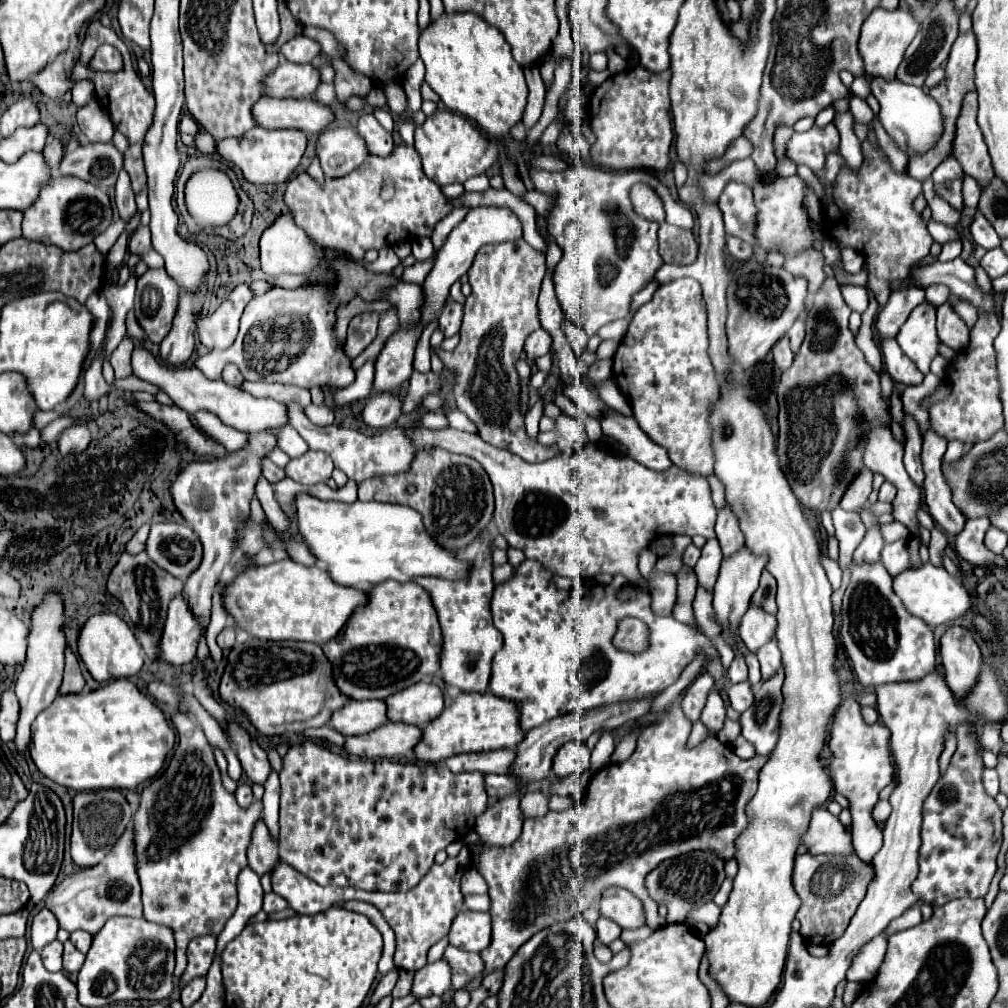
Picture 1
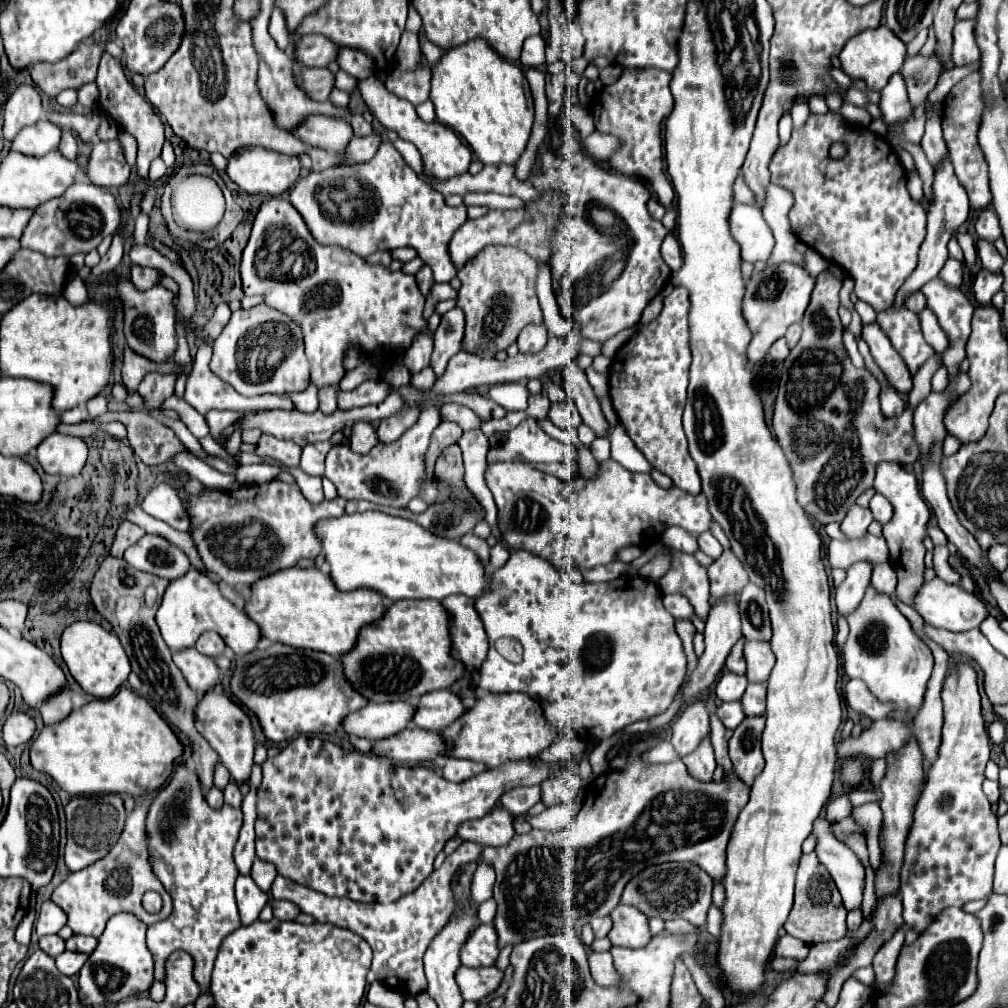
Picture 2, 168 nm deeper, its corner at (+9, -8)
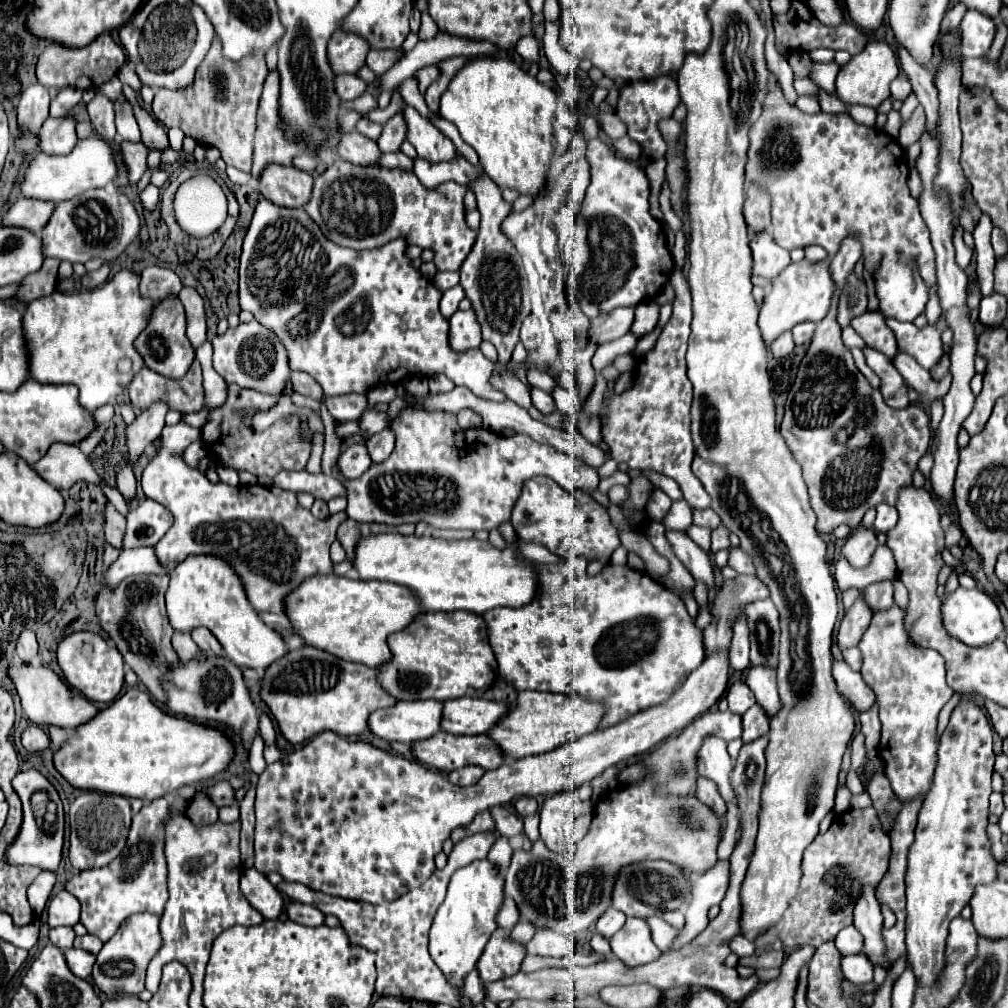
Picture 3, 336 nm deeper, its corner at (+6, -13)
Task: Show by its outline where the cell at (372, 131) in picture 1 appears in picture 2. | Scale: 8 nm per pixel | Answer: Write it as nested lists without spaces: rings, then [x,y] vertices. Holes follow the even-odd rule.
[[[352,115],[350,125],[354,129],[354,135],[358,135],[358,137],[366,137],[372,133],[372,125],[362,115]]]

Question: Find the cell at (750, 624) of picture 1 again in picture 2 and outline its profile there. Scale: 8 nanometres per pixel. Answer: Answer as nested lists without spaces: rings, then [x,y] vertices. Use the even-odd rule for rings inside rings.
[[[746,641],[746,677],[750,683],[764,683],[774,667],[774,653],[768,643]]]

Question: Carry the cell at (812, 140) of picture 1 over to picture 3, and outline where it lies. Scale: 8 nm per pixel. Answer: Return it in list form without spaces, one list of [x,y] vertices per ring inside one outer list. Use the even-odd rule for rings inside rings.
[[[775,78],[769,80],[769,94],[763,104],[761,118],[753,124],[749,146],[749,162],[747,162],[747,180],[765,186],[771,194],[771,214],[773,214],[773,238],[785,248],[805,248],[811,244],[823,246],[833,258],[841,246],[841,242],[849,236],[857,238],[863,244],[863,266],[875,276],[877,266],[883,256],[889,254],[907,254],[915,260],[917,270],[931,288],[935,278],[935,254],[929,240],[929,228],[921,218],[917,200],[911,198],[907,188],[907,158],[905,150],[899,146],[895,138],[885,134],[883,130],[861,126],[853,122],[849,114],[803,114],[799,108],[789,106]]]

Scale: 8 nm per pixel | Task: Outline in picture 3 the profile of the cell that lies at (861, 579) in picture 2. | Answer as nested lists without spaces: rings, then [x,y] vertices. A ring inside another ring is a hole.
[[[859,594],[855,604],[847,610],[845,618],[841,620],[841,626],[837,632],[837,642],[839,642],[841,650],[857,646],[857,642],[861,640],[863,632],[867,630],[867,626],[871,622],[871,614],[873,614],[873,610],[869,610],[869,606],[865,606],[865,600]]]

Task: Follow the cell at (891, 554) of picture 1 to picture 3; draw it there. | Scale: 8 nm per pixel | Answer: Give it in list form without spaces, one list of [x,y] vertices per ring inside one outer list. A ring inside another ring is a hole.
[[[881,580],[863,590],[865,602],[871,610],[885,610],[893,604],[893,580]]]

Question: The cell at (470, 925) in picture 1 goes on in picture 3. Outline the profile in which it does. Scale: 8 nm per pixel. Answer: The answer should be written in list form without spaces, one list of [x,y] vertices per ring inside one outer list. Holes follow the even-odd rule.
[[[497,928],[489,938],[479,962],[477,972],[483,982],[495,982],[519,972],[519,964],[525,958],[525,946],[509,938],[509,930]]]

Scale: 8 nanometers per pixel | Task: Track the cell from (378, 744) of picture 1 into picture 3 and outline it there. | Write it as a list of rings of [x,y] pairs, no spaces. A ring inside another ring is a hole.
[[[437,732],[429,740],[413,742],[411,752],[417,762],[427,764],[439,772],[451,772],[451,770],[457,770],[457,768],[463,768],[469,764],[477,764],[485,770],[493,770],[493,768],[501,766],[501,760],[503,760],[495,742],[489,742],[489,736],[485,736],[485,734],[481,734],[481,736],[453,736],[447,732]]]

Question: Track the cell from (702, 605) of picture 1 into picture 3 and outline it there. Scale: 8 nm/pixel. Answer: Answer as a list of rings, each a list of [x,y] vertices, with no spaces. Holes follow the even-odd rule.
[[[667,532],[665,534],[675,556],[683,562],[683,566],[691,572],[695,582],[703,582],[709,590],[715,588],[715,574],[709,562],[709,554],[705,554],[685,532]]]

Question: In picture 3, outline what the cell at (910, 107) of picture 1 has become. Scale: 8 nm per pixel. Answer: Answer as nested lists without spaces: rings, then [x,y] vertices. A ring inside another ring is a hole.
[[[899,74],[899,76],[893,80],[893,84],[891,84],[891,96],[893,96],[895,100],[905,100],[905,98],[909,96],[909,92],[911,92],[911,82],[909,82],[909,78],[905,78],[905,74]]]

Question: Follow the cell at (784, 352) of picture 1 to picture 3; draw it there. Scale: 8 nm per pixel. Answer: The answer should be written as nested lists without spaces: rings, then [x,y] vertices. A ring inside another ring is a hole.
[[[785,332],[769,348],[771,348],[771,354],[775,358],[785,358],[785,356],[789,356],[793,352],[793,346],[795,344],[793,344],[793,338],[791,338],[791,332]]]

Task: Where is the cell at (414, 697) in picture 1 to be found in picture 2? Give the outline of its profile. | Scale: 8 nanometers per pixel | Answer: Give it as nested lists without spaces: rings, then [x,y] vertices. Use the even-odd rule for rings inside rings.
[[[442,689],[422,695],[422,699],[418,701],[418,713],[414,715],[412,723],[422,729],[442,731],[464,713],[466,707],[462,703],[462,697],[448,689]]]

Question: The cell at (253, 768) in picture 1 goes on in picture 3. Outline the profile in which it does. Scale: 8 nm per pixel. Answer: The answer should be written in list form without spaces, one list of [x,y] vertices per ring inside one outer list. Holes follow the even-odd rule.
[[[209,656],[203,662],[179,664],[165,678],[163,686],[167,692],[167,710],[181,718],[191,718],[199,722],[213,722],[215,726],[227,726],[243,744],[245,750],[251,748],[251,742],[257,736],[259,716],[255,704],[249,698],[247,686],[243,682],[241,670],[227,658]]]

